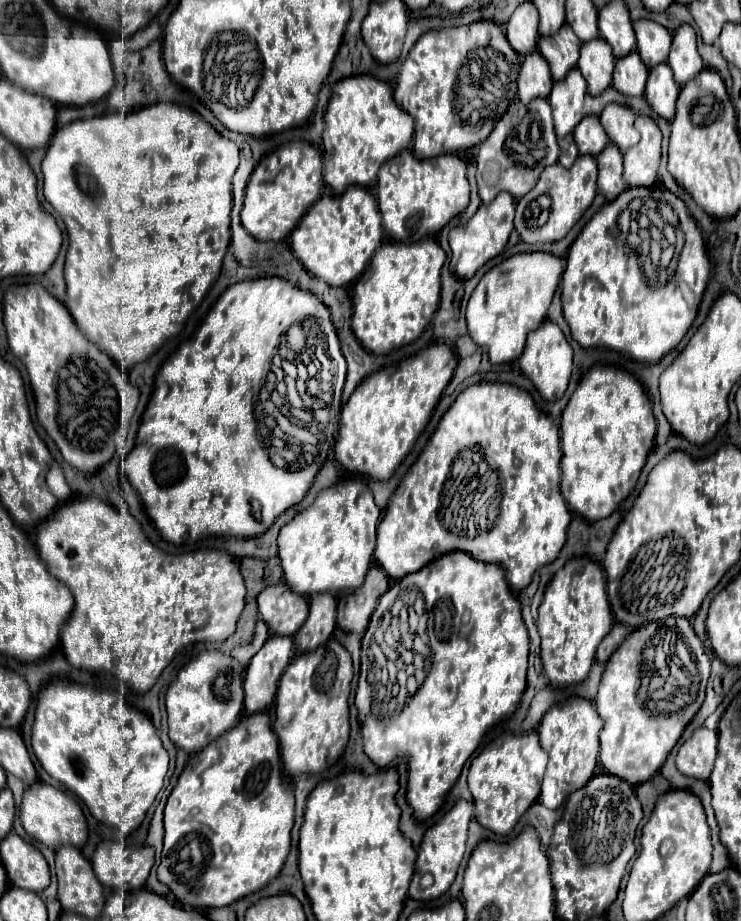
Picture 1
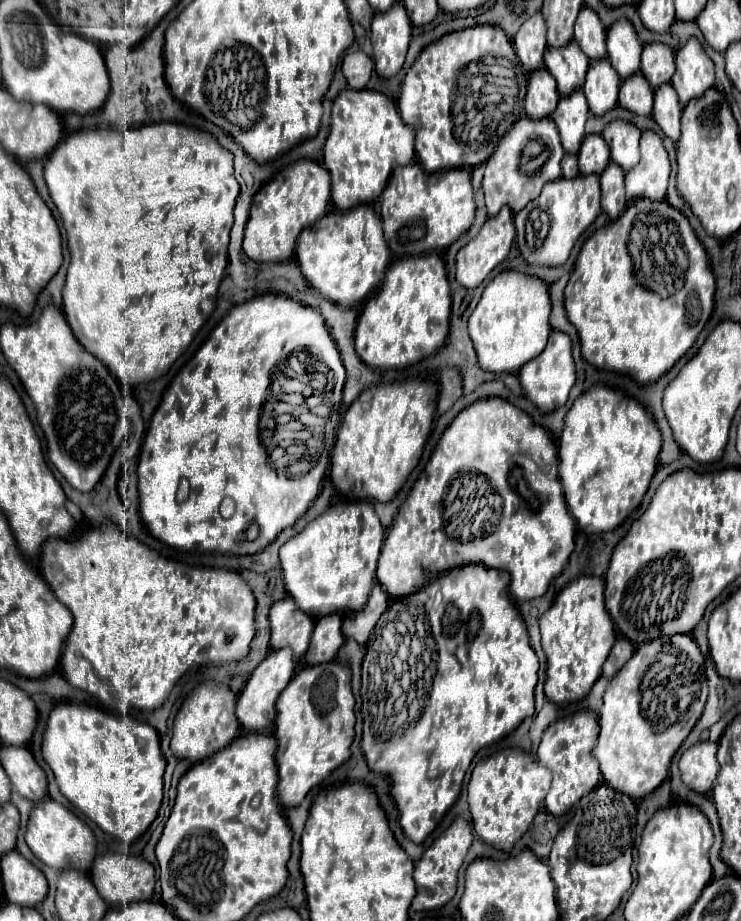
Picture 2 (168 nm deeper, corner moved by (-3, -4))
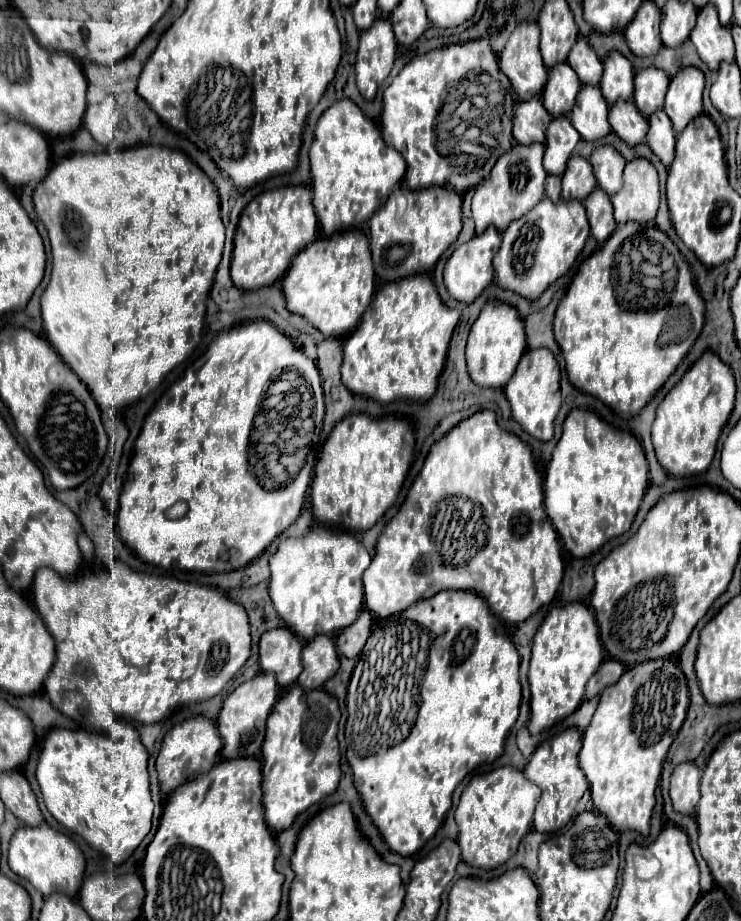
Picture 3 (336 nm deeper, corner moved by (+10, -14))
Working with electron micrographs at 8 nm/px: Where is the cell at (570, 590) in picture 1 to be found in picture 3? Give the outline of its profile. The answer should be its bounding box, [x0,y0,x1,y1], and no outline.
[528,602,602,734]

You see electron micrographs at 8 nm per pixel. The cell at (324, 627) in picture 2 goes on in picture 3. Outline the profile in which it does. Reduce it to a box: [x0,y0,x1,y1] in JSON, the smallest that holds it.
[298,636,340,690]

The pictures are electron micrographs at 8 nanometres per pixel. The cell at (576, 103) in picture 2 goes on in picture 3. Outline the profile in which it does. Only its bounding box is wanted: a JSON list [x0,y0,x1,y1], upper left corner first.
[544,118,580,174]

